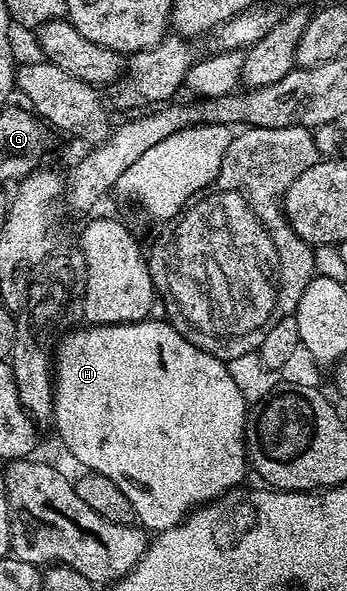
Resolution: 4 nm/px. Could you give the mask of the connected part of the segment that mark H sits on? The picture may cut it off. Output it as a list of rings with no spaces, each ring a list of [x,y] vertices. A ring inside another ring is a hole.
[[[151,317],[141,319],[139,323],[100,323],[97,325],[78,325],[66,332],[58,340],[54,353],[54,417],[52,427],[58,430],[64,446],[70,450],[70,455],[88,471],[95,471],[108,481],[116,481],[128,501],[132,501],[134,518],[147,532],[157,533],[167,531],[182,522],[195,507],[217,499],[226,491],[243,482],[248,475],[248,460],[246,458],[246,412],[248,404],[236,387],[229,369],[223,360],[212,357],[204,349],[192,345],[182,336],[173,322],[165,323],[162,319]]]

